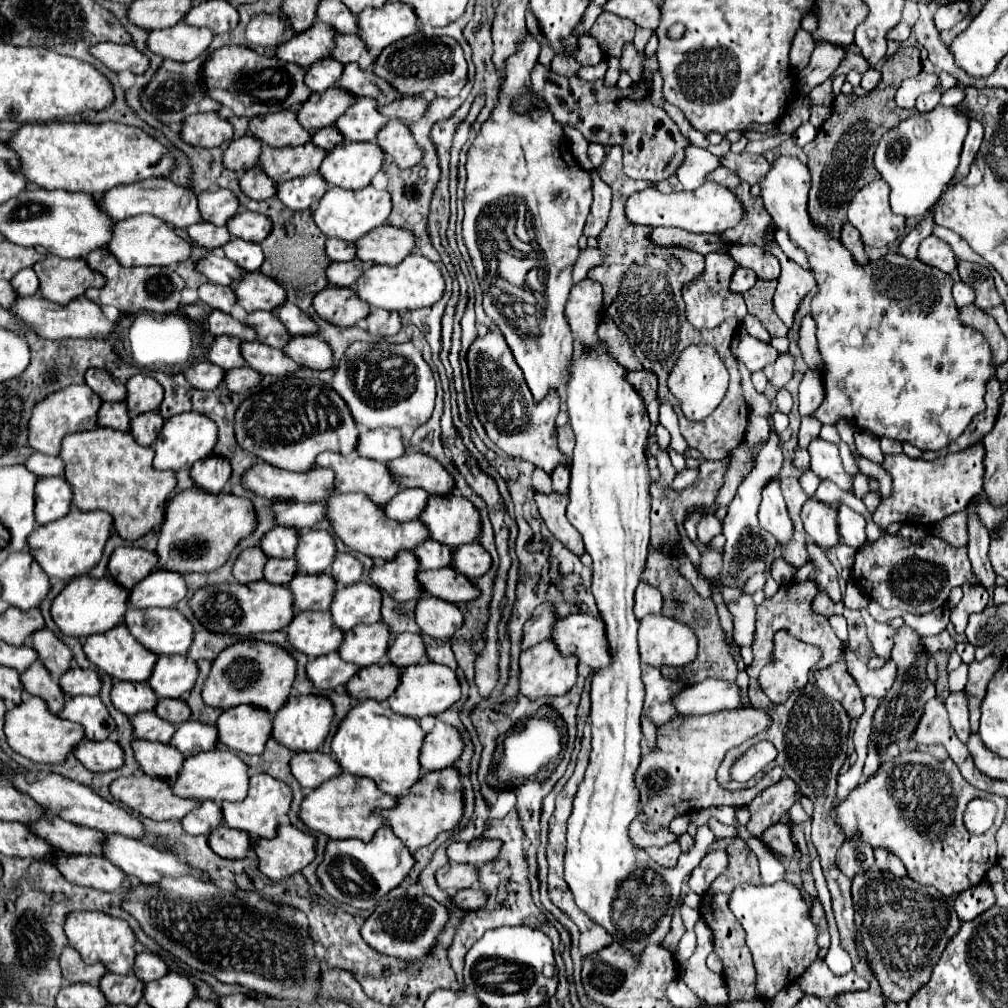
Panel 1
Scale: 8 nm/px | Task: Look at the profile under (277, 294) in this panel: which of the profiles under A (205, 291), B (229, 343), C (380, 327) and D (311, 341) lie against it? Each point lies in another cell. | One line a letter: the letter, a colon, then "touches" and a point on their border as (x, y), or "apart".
A: touches (234, 293)
B: apart
C: apart
D: apart

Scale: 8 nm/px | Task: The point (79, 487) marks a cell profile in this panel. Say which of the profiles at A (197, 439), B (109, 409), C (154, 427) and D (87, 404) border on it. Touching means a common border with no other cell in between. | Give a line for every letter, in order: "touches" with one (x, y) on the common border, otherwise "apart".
A: touches (157, 468)
B: touches (113, 428)
C: touches (136, 440)
D: touches (74, 431)

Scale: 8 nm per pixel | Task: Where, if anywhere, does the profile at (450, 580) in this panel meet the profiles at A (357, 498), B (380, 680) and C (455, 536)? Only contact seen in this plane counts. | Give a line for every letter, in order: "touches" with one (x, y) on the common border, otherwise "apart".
A: apart
B: apart
C: apart

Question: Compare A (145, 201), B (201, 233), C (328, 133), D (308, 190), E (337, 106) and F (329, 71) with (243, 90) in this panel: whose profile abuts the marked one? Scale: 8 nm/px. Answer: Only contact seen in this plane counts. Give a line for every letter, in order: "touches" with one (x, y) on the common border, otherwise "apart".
A: apart
B: apart
C: apart
D: apart
E: touches (305, 100)
F: touches (305, 81)

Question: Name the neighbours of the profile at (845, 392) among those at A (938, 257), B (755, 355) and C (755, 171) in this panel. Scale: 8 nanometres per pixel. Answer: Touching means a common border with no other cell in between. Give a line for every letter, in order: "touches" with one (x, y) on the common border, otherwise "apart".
A: touches (932, 266)
B: apart
C: touches (765, 174)

